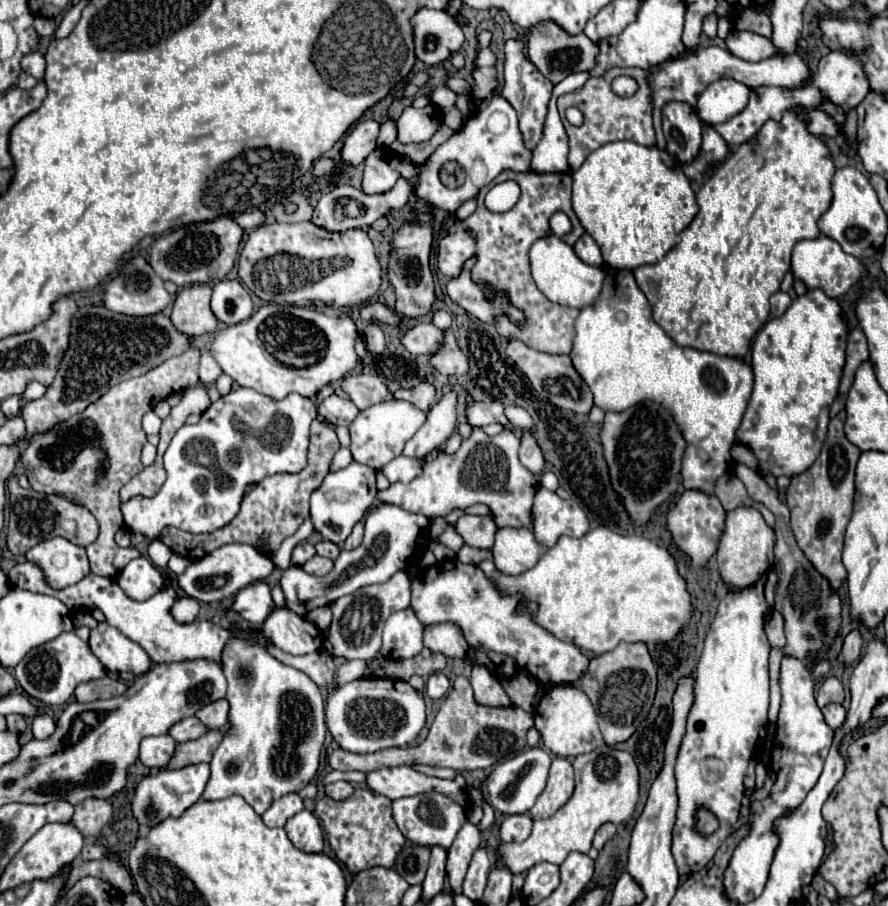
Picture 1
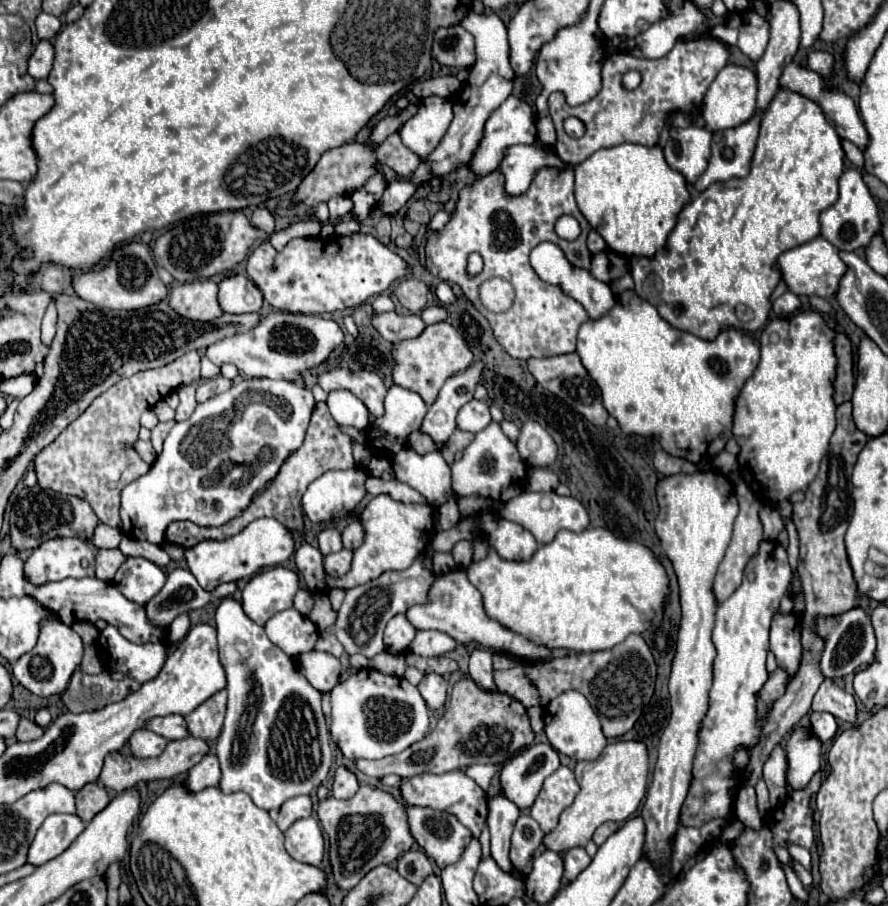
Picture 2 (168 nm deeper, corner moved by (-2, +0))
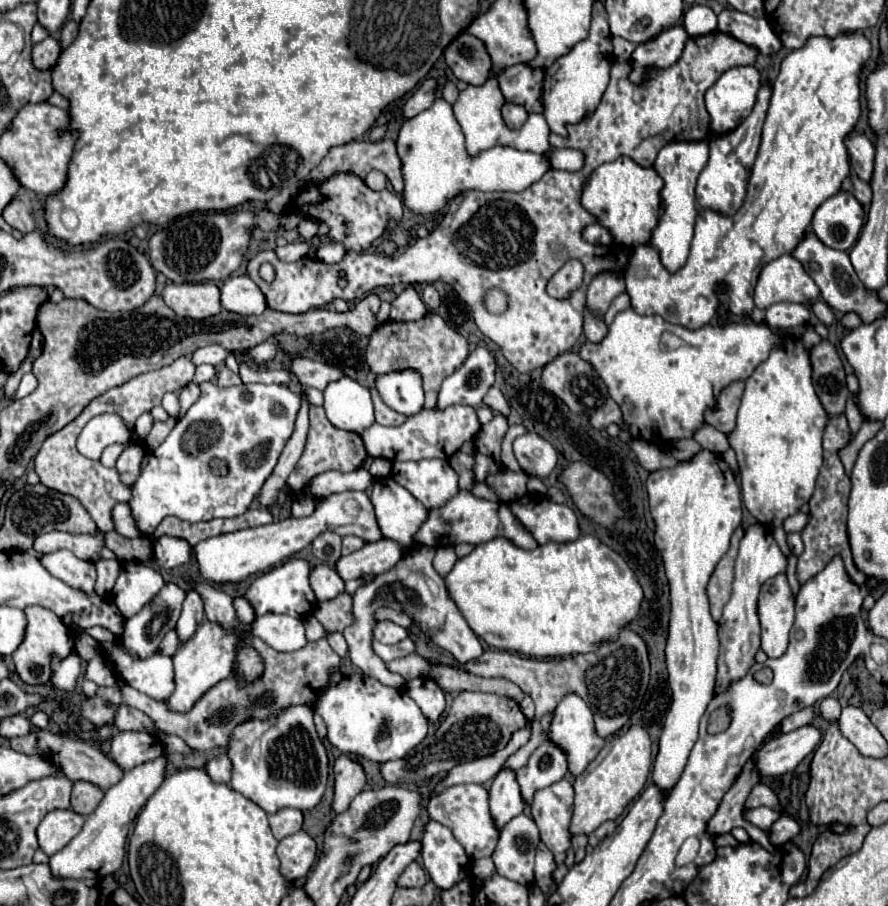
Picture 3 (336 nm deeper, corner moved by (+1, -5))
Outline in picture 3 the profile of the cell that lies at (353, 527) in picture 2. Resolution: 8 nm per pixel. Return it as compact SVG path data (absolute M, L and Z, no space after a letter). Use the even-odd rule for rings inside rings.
M347 535L343 537L343 555L347 553L353 553L357 549L361 549L365 545L365 541L361 537L355 537L355 535Z

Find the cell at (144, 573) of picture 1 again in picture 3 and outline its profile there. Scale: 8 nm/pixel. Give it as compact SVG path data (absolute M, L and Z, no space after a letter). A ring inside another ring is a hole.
M139 561L121 563L121 571L113 587L113 601L119 605L125 617L133 617L159 593L163 583L165 581L159 571Z

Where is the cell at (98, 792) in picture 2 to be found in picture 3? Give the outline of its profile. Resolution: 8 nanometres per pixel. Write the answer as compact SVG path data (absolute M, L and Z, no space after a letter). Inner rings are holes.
M77 781L73 785L73 793L71 793L71 809L79 815L91 815L95 811L95 807L101 803L103 799L103 791L97 785L91 785L87 781Z

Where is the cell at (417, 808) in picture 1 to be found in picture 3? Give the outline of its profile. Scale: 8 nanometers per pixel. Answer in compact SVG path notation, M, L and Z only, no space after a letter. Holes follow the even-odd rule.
M429 819L423 829L421 847L423 865L439 889L449 889L455 881L469 875L471 859L449 827Z

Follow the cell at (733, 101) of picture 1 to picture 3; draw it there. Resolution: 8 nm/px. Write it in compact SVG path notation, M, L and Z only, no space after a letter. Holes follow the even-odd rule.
M743 65L743 67L733 67L725 71L705 93L705 107L711 117L711 131L713 135L723 135L733 131L753 109L757 89L761 85L761 75L755 67Z

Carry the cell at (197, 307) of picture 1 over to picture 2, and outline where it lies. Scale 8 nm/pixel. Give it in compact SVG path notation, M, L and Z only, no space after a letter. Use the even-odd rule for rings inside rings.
M194 280L174 286L170 290L168 304L190 320L210 322L222 316L222 308L218 304L218 284L212 280Z

